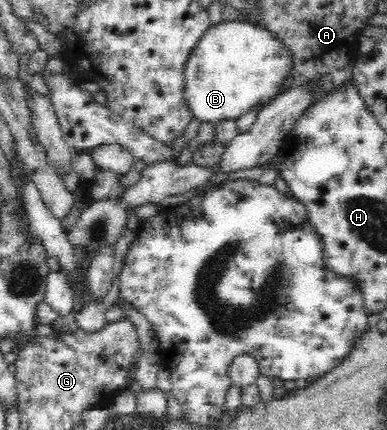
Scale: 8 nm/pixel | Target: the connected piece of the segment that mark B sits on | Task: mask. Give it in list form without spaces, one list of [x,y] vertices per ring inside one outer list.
[[[247,20],[223,21],[212,24],[192,50],[185,64],[185,94],[195,119],[217,123],[237,120],[251,109],[263,108],[282,92],[284,82],[293,75],[293,53],[270,30]]]

